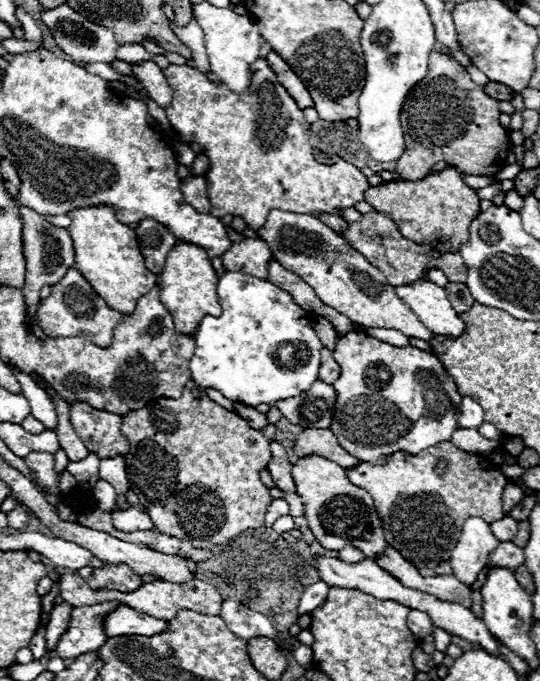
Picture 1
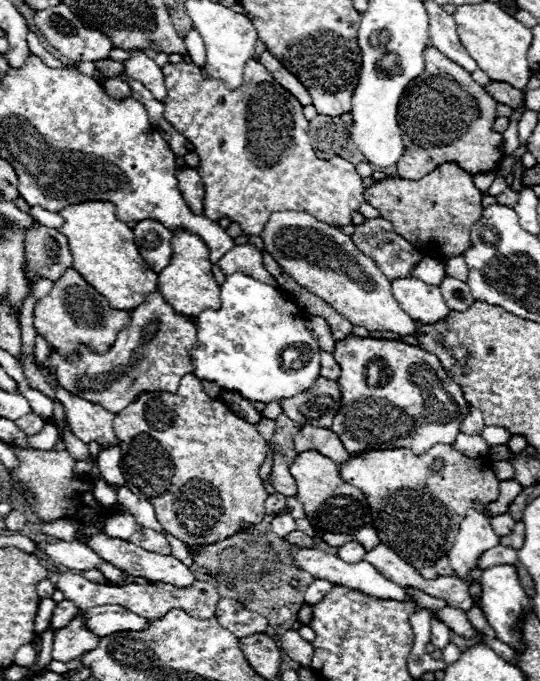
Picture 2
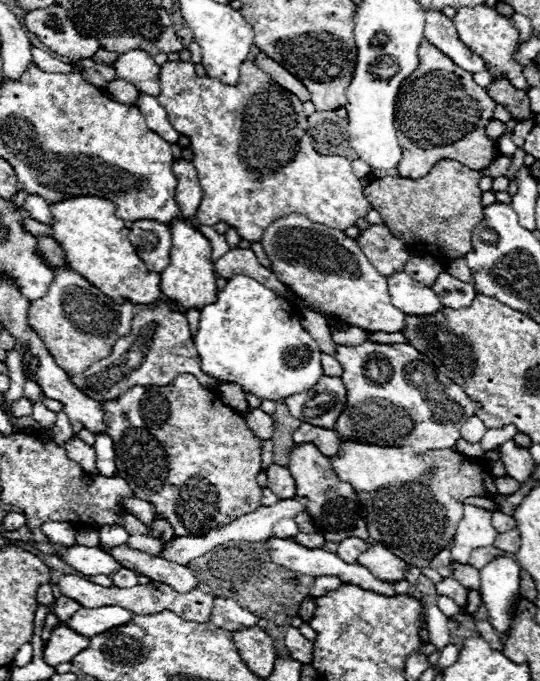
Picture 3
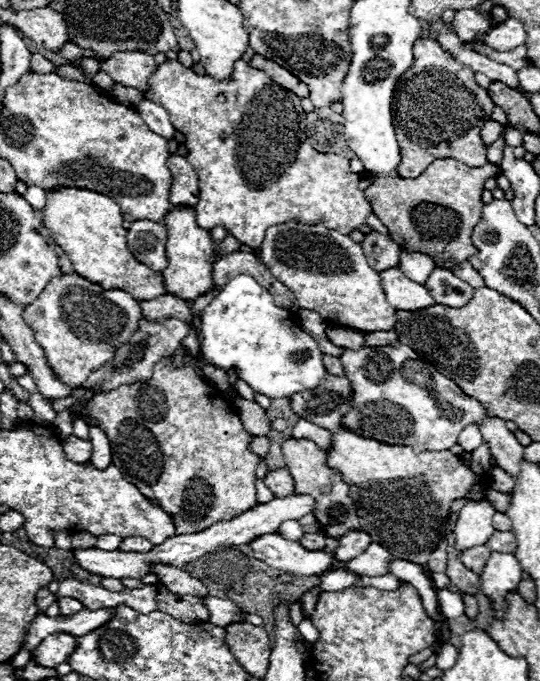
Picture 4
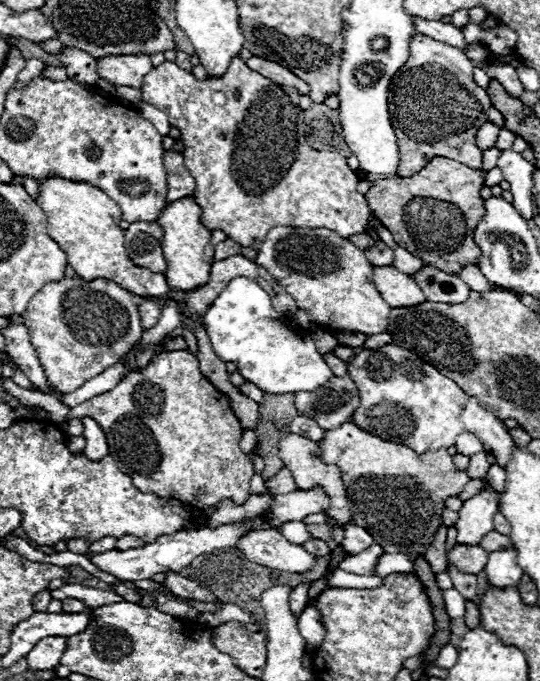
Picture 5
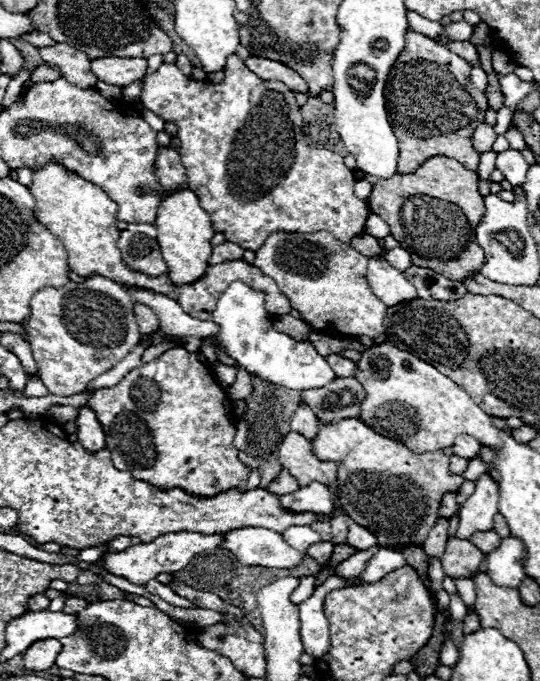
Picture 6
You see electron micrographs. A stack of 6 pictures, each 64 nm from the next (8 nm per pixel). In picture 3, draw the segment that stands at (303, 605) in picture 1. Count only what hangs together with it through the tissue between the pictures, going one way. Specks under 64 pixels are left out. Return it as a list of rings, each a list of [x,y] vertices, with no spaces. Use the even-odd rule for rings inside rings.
[[[320,576],[320,578],[316,578],[314,586],[310,588],[310,596],[320,598],[320,596],[324,596],[324,594],[330,592],[330,590],[340,588],[342,584],[344,584],[344,582],[342,582],[338,576]]]

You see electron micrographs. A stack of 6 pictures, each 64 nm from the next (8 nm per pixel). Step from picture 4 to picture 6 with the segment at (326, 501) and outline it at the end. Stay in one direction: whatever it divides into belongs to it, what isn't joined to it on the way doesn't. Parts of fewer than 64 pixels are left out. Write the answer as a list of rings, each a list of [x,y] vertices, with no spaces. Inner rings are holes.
[[[298,432],[286,434],[278,446],[280,464],[298,480],[300,486],[310,482],[324,482],[328,486],[336,484],[336,464],[322,462],[312,454],[312,444]]]

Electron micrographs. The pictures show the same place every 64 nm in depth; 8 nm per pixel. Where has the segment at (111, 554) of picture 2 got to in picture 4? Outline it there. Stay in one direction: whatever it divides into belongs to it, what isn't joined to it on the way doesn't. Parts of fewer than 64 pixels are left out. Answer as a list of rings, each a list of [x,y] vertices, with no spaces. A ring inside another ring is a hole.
[[[156,564],[156,566],[152,568],[152,572],[160,576],[160,582],[162,582],[164,586],[168,586],[170,592],[176,592],[176,594],[180,594],[180,596],[186,596],[186,594],[188,594],[188,596],[208,596],[206,586],[204,586],[200,580],[188,576],[188,574],[186,574],[184,570],[180,570],[180,568],[166,566],[166,564]]]

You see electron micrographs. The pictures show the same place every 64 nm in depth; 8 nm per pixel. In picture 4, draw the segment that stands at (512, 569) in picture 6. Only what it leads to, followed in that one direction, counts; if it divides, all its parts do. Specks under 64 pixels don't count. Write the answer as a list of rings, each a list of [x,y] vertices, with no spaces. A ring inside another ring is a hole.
[[[492,552],[480,578],[484,594],[494,602],[494,608],[498,608],[496,612],[500,612],[504,608],[506,594],[516,592],[518,582],[522,580],[522,568],[514,554]]]

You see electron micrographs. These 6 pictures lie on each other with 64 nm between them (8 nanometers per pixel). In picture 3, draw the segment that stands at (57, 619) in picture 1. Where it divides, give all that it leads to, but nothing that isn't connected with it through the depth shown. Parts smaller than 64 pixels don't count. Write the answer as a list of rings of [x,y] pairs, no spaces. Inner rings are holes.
[[[60,596],[54,602],[54,612],[58,616],[58,620],[68,620],[74,616],[74,612],[78,612],[82,606],[76,604],[76,600],[68,600],[68,596]]]

